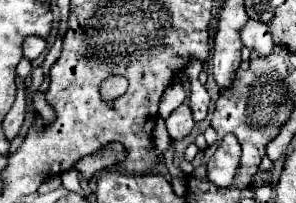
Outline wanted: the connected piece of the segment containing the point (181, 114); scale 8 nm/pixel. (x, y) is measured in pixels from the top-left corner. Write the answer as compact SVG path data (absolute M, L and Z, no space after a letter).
M182 103L178 109L174 109L170 113L170 117L166 119L166 129L172 139L184 139L192 127L194 127L194 119L192 119L192 111L188 109L186 103Z

